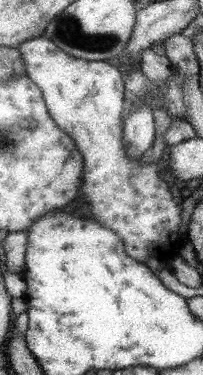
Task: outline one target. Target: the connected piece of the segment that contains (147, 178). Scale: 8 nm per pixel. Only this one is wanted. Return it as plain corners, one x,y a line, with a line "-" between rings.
45,36
28,39
18,45
22,56
26,75
41,90
45,105
56,122
75,142
77,150
84,159
84,176
81,179
81,191
78,196
84,197
90,203
90,217
102,223
108,229
114,229
122,241
126,243
126,253
136,261
144,263
150,257
158,257
168,263
180,251
182,242
187,236
180,236
178,229
182,223
180,213
182,205
178,206
169,190
168,181
160,176
156,161
148,159
132,160
128,158
123,140
123,111
125,110
125,88
123,71
119,71
116,62
87,61
76,59
68,53
60,51

